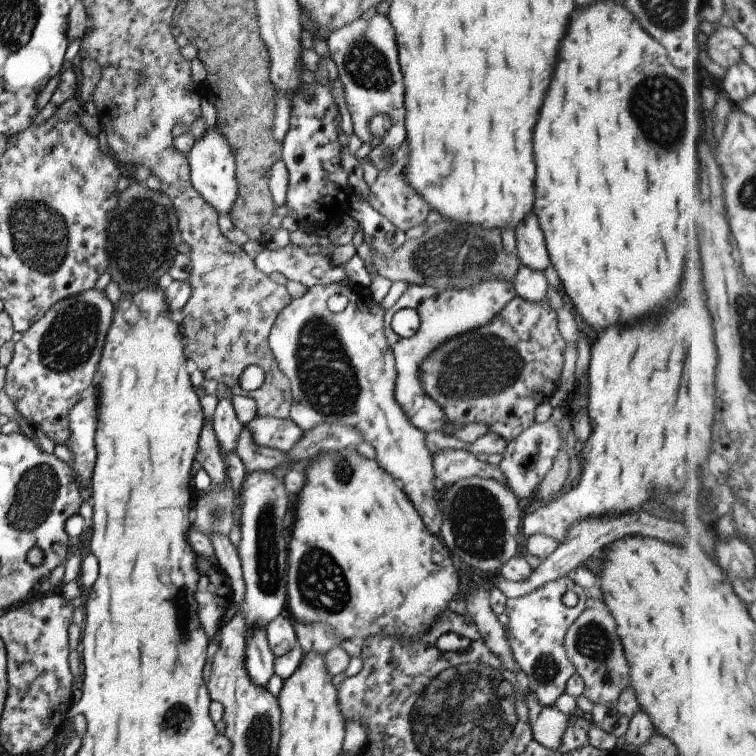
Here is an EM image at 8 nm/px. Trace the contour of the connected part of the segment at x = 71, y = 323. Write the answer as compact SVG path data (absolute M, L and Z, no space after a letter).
M90 289L51 306L40 320L33 322L32 326L23 333L22 339L15 342L12 360L6 367L4 390L21 416L40 426L42 432L55 445L69 443L69 412L77 402L80 402L96 379L104 338L112 322L112 312L114 306L108 300L106 291Z

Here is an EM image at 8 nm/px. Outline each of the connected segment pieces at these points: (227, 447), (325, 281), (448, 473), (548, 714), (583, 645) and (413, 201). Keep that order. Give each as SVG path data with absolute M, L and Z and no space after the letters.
M231 394L224 399L217 402L214 416L211 418L213 421L213 429L217 436L219 448L222 453L234 453L238 442L238 437L243 431L244 425L238 420L235 410L233 409Z
M289 243L277 251L259 252L253 261L264 274L269 276L272 272L280 272L289 280L300 282L309 289L314 285L328 286L348 279L345 266L334 266L331 255L327 249L309 254L303 247Z
M442 449L432 456L433 469L442 487L474 475L496 479L507 485L498 466L488 463L484 458L473 455L466 449Z
M527 687L526 704L533 737L546 748L555 751L568 724L568 716L554 705L544 706Z
M598 605L585 608L568 627L564 646L567 657L585 682L583 695L596 703L614 703L617 696L630 684L630 667L623 651L616 622L606 608Z
M408 141L402 142L396 151L396 161L390 166L384 167L378 171L376 181L371 186L371 191L367 201L375 208L384 218L387 218L393 225L406 232L409 228L419 226L426 220L429 212L429 204L421 197L412 185L404 182L402 174L408 158L410 157L410 148Z

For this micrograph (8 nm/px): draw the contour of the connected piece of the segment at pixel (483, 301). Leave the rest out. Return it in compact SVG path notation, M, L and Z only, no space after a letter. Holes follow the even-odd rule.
M490 279L465 289L438 291L428 285L408 285L398 301L385 310L384 324L388 344L395 356L397 377L394 396L409 421L423 433L441 430L454 434L455 428L445 419L443 408L424 390L419 373L420 365L433 350L455 336L487 325L514 297L512 281ZM402 309L414 309L420 317L420 326L414 336L402 338L391 327L394 314Z

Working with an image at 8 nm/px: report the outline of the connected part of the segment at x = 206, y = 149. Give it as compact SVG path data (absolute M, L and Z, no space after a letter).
M217 126L214 129L210 129L200 140L192 145L187 157L192 186L209 205L216 209L218 214L229 214L229 210L232 205L235 205L237 197L237 180L235 154L226 137L218 130Z

